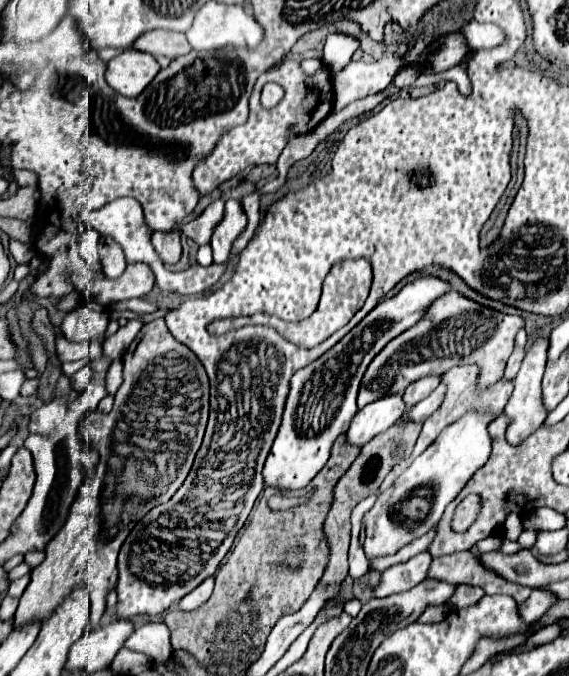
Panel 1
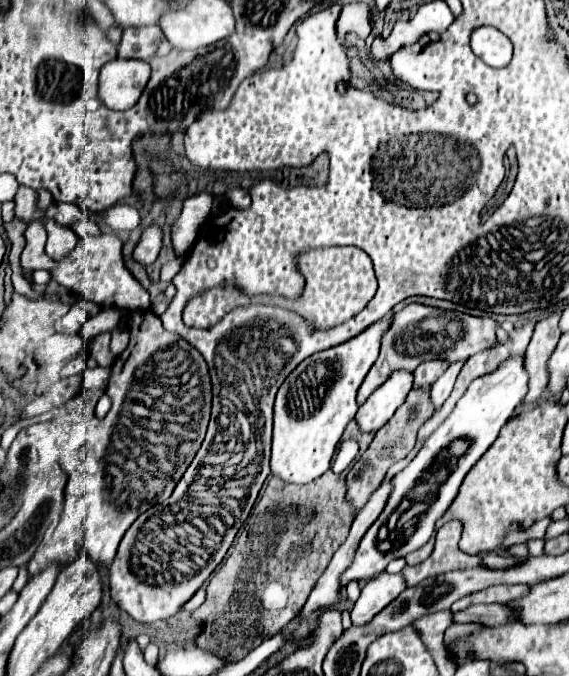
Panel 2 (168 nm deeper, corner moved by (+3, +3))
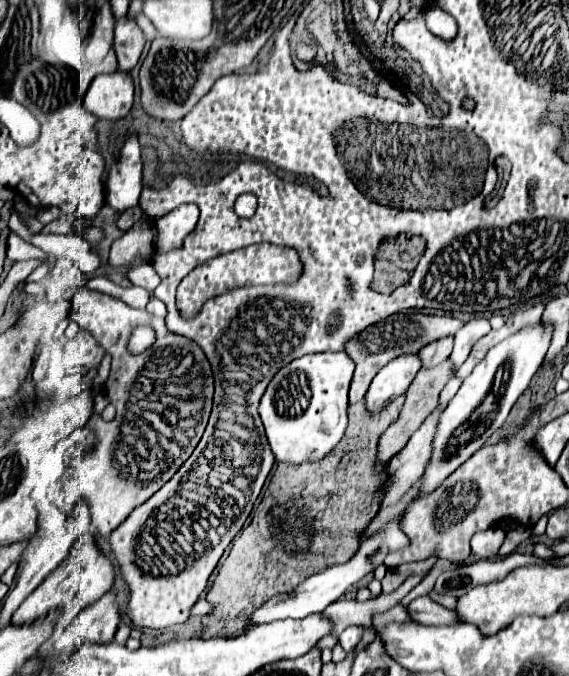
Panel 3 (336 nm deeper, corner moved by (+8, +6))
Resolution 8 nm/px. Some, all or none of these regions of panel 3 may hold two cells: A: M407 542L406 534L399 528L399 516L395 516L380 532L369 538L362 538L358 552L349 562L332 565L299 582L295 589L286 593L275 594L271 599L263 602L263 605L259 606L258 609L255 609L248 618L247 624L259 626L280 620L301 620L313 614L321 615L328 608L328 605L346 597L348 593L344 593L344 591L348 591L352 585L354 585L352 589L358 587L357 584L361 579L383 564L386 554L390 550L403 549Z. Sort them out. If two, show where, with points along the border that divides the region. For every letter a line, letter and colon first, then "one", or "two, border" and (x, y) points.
A: one

